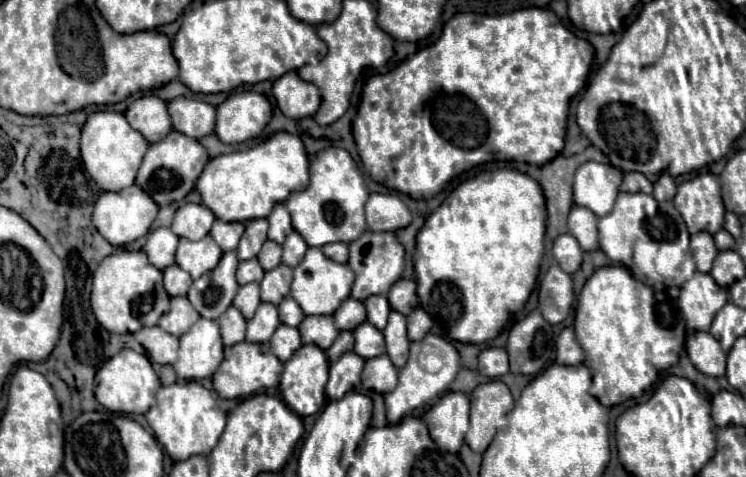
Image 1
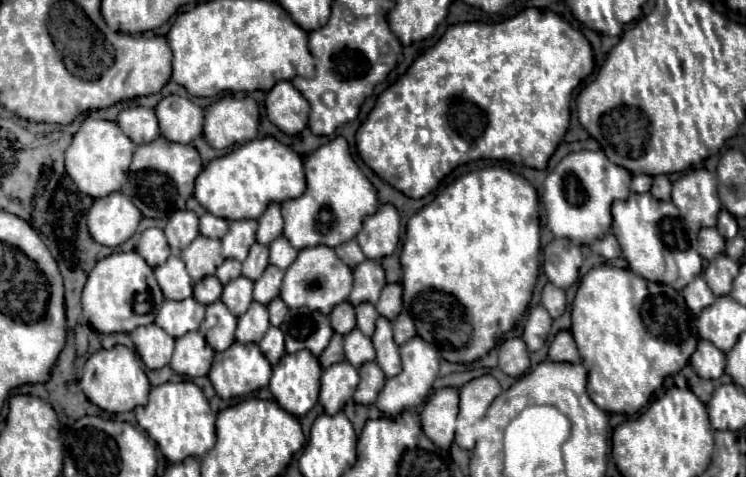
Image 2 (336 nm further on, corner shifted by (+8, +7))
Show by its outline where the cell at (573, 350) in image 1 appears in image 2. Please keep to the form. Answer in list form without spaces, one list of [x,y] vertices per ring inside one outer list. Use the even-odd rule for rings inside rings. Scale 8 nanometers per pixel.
[[[561,330],[561,332],[555,334],[555,338],[551,340],[551,346],[549,346],[549,360],[553,360],[553,362],[571,362],[571,364],[581,362],[575,340],[573,340],[569,330]]]

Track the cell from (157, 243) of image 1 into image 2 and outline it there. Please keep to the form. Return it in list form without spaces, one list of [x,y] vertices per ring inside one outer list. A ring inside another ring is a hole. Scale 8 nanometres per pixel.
[[[147,228],[141,234],[141,238],[139,238],[137,252],[147,260],[147,264],[151,268],[163,264],[169,258],[169,254],[171,254],[167,238],[165,238],[165,234],[163,234],[161,228]]]

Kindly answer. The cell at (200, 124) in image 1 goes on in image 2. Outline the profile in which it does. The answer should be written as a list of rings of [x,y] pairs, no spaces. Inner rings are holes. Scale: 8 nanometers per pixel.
[[[165,96],[157,108],[161,134],[179,144],[189,144],[203,132],[203,108],[183,96]]]

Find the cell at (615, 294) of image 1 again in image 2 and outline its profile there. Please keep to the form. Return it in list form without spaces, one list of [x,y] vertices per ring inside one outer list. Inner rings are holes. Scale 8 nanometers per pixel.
[[[609,264],[591,268],[579,282],[573,308],[571,308],[571,320],[573,320],[571,334],[577,342],[581,360],[589,370],[587,392],[591,400],[605,412],[625,412],[626,415],[632,416],[647,407],[654,399],[655,392],[662,387],[665,376],[679,372],[689,362],[689,356],[693,354],[693,350],[696,350],[698,337],[694,335],[683,344],[673,344],[673,342],[653,338],[647,332],[640,316],[640,308],[648,296],[645,279],[631,272],[630,269],[615,268]]]

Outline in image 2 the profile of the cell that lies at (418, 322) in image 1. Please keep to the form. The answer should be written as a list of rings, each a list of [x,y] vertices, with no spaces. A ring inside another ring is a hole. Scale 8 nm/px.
[[[401,312],[397,316],[397,320],[393,322],[393,336],[395,336],[395,344],[405,344],[407,340],[411,340],[413,336],[417,336],[415,332],[415,324],[411,320],[411,316],[407,316],[407,312]]]

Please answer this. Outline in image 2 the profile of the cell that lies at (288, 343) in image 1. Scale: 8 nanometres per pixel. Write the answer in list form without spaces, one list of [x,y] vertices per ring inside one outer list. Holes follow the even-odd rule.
[[[269,326],[269,330],[265,332],[265,336],[259,342],[261,352],[267,356],[267,360],[275,366],[281,356],[285,354],[285,344],[283,344],[283,332],[279,332],[279,328]]]

